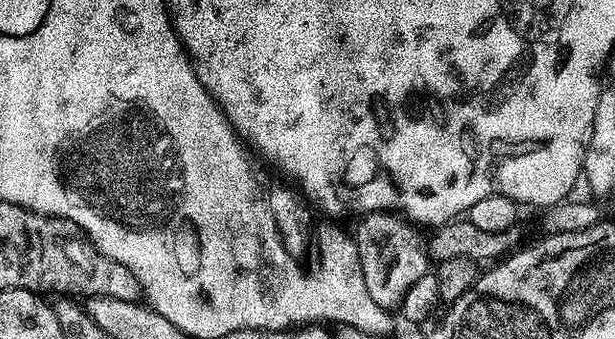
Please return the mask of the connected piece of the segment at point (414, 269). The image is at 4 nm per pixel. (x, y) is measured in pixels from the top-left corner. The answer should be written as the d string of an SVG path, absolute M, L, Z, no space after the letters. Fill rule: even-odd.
M375 210L360 219L355 231L359 264L363 268L363 280L367 280L367 293L379 308L393 312L398 309L411 284L419 276L430 273L431 255L427 238L413 222L397 212Z

